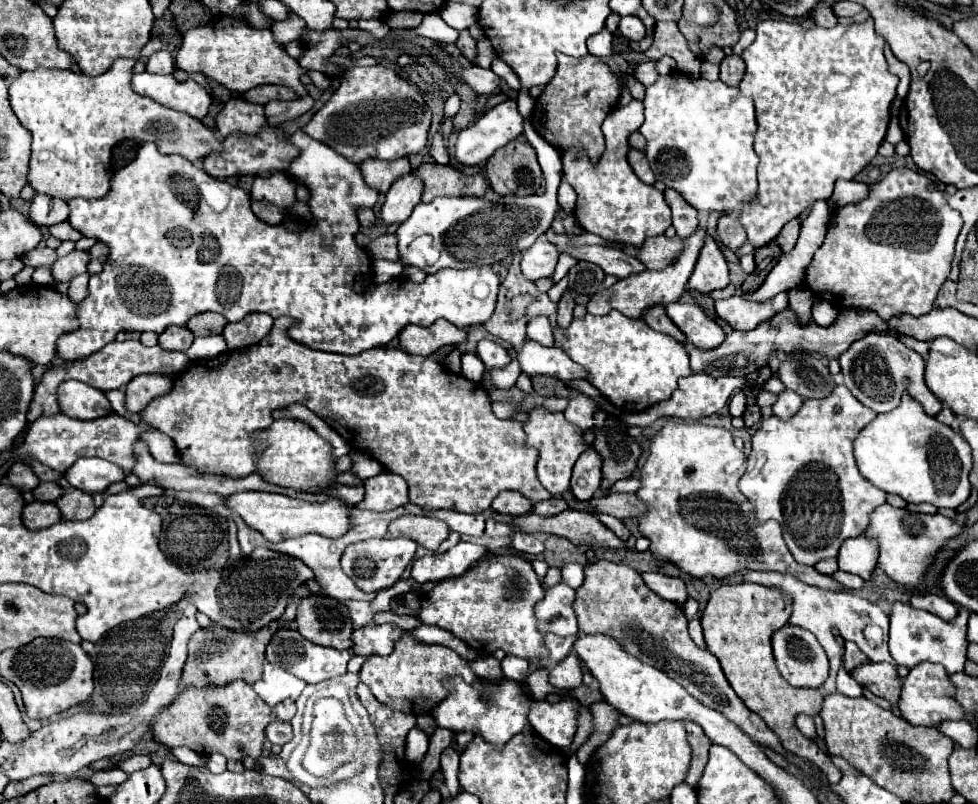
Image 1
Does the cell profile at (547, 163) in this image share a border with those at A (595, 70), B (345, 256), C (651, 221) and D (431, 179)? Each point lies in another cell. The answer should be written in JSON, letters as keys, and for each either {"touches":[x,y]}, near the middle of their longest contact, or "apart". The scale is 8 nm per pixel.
{"A":{"touches":[542,136]},"B":{"touches":[459,268]},"C":{"touches":[562,165]},"D":{"touches":[452,196]}}

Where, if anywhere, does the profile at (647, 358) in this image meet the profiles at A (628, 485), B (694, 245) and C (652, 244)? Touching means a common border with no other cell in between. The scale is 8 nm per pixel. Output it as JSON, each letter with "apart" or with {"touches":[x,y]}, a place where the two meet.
{"A":"apart","B":{"touches":[616,310]},"C":"apart"}

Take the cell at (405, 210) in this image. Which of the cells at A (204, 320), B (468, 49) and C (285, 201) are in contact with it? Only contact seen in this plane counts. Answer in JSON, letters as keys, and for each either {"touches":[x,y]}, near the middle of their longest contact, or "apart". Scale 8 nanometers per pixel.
{"A":"apart","B":"apart","C":"apart"}

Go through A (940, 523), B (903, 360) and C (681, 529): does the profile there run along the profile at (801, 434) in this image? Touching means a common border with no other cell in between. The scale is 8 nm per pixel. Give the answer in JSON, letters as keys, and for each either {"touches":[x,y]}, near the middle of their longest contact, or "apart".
{"A":{"touches":[869,514]},"B":{"touches":[858,399]},"C":{"touches":[768,519]}}

